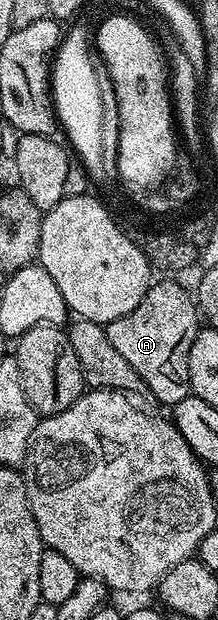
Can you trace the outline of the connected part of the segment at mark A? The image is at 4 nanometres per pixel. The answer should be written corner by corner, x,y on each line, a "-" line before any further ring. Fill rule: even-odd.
154,281
130,314
119,316
119,320
111,320
104,327
112,347
139,374
146,391
153,393
166,408
190,397
189,357
199,329
197,318
199,322
199,307
190,291
188,294
177,282

